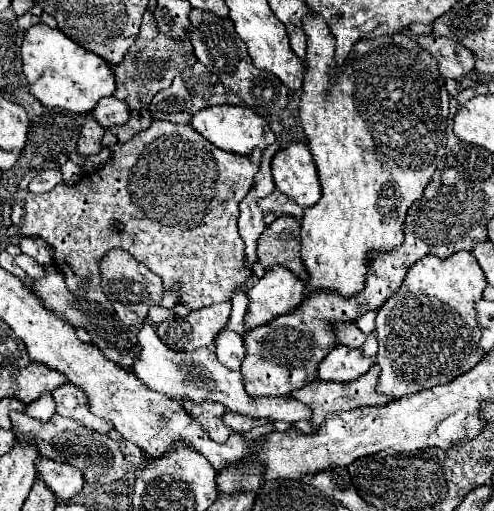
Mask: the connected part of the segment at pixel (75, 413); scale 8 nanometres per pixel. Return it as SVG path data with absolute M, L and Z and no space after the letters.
M71 384L59 386L57 390L53 390L53 400L57 404L59 416L73 418L73 420L81 422L81 426L85 426L89 430L97 430L101 434L107 434L113 430L111 422L101 420L95 414L91 414L85 394L81 394L81 390L77 390L75 386L71 386Z

